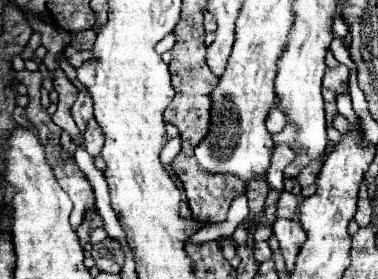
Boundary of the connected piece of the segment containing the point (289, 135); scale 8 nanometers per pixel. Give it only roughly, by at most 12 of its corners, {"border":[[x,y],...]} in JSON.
{"border":[[291,123],[281,133],[273,135],[273,143],[298,147],[297,133]]}

